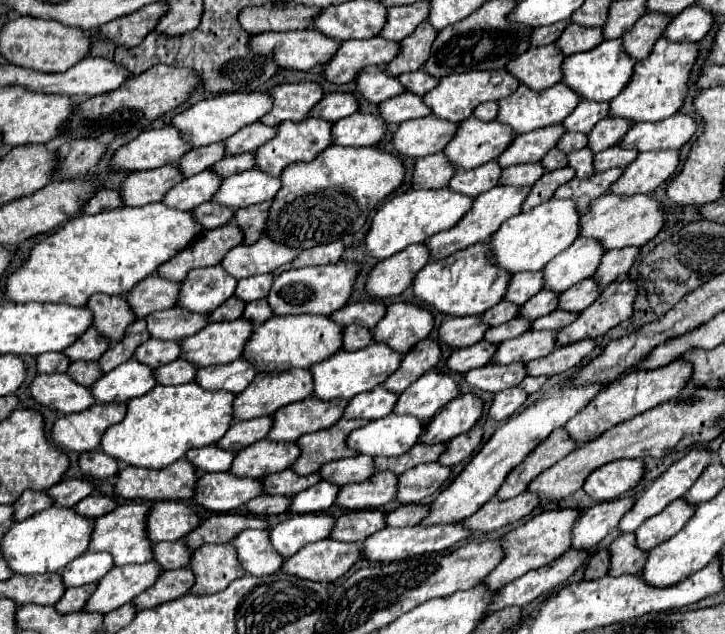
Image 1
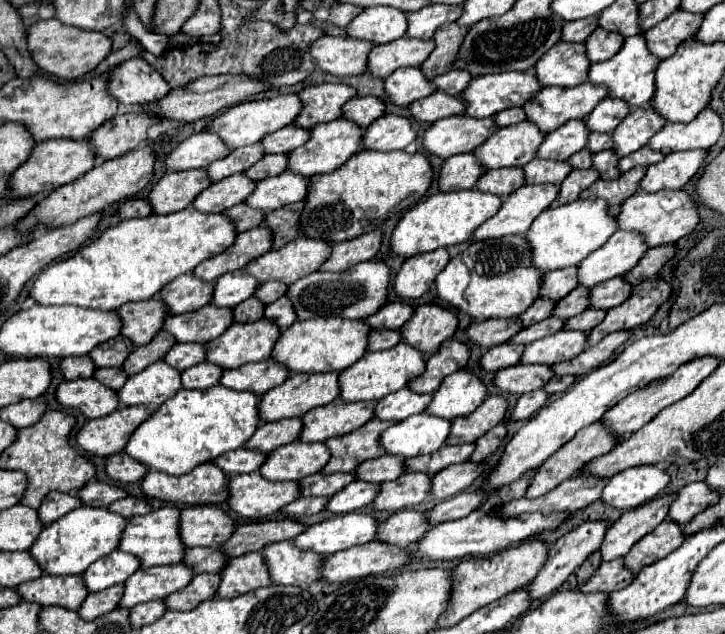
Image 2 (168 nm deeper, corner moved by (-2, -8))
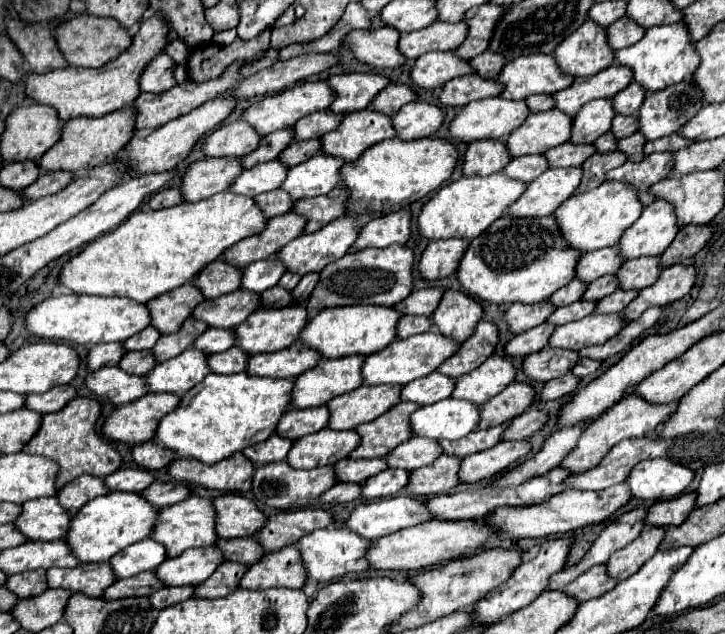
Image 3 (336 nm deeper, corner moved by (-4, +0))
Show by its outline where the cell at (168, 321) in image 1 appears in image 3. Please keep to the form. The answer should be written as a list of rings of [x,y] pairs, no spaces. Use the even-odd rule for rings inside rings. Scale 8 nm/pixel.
[[[236,290],[212,300],[204,300],[196,306],[194,318],[206,322],[212,328],[234,328],[242,324],[252,312],[260,308],[260,294]]]

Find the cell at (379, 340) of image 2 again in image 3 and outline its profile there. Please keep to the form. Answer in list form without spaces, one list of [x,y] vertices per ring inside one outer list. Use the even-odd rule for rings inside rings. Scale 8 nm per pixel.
[[[404,316],[398,322],[398,338],[408,338],[414,334],[428,332],[432,328],[430,316]]]

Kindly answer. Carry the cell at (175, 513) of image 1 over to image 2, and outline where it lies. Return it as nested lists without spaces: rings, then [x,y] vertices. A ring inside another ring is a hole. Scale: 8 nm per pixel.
[[[190,506],[180,510],[180,540],[184,546],[220,548],[234,532],[234,520],[214,506]]]

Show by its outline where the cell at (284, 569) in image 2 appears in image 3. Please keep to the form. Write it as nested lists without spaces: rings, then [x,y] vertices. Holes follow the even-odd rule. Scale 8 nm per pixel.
[[[330,526],[330,528],[316,530],[304,536],[296,546],[302,552],[302,560],[310,580],[316,580],[316,582],[330,582],[334,578],[342,578],[346,574],[360,574],[372,568],[370,562],[366,560],[366,552],[372,548],[372,542],[358,536],[356,532],[350,532],[348,528]]]

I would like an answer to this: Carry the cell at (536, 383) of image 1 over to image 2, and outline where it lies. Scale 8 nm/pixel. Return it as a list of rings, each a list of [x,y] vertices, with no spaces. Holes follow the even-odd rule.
[[[554,376],[552,380],[548,380],[548,384],[544,386],[544,392],[550,392],[550,394],[556,394],[556,392],[564,392],[564,390],[568,390],[570,386],[572,386],[572,382],[574,382],[574,378],[572,376]]]

